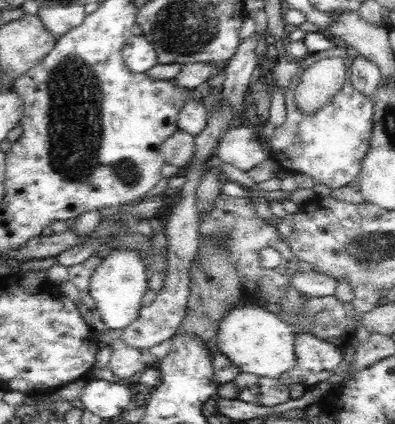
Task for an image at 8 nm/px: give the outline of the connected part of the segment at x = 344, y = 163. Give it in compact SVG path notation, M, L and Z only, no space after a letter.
M340 43L333 45L329 50L316 52L307 55L305 58L297 61L298 69L291 78L291 82L284 90L284 99L286 104L286 119L281 126L276 126L273 137L266 146L271 153L272 158L279 163L283 170L294 173L307 174L316 184L323 184L329 189L348 186L350 182L355 183L362 170L362 160L365 158L370 147L372 139L372 118L374 115L372 99L366 94L355 89L349 77L341 90L333 96L333 100L317 110L313 116L305 116L295 104L295 89L303 72L326 58L341 58L345 61L347 76L351 67L352 58L347 55L347 49Z

